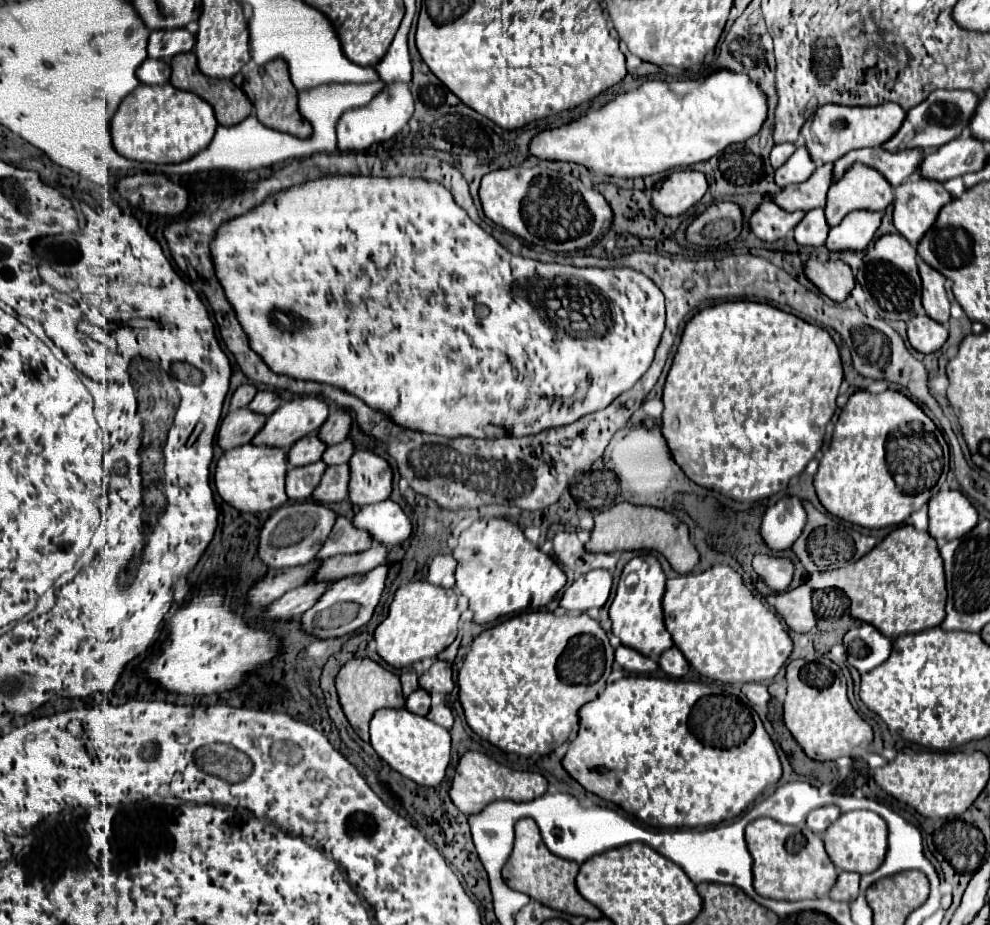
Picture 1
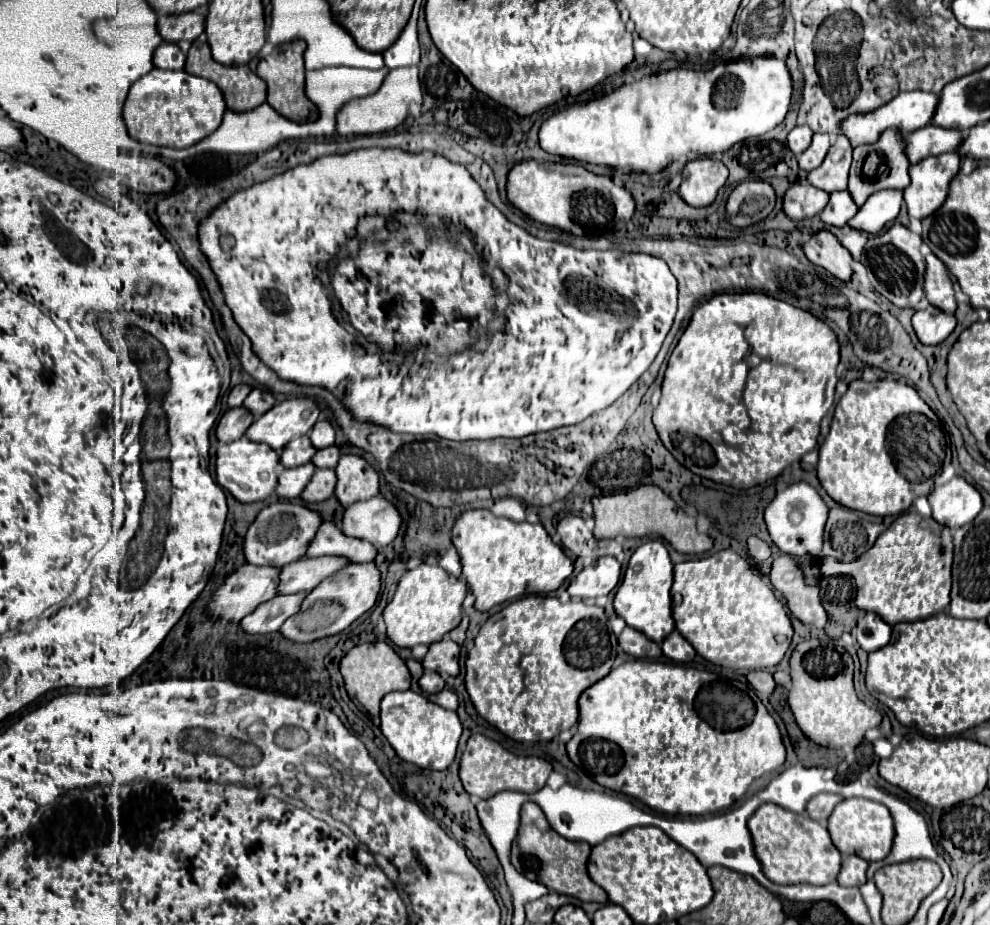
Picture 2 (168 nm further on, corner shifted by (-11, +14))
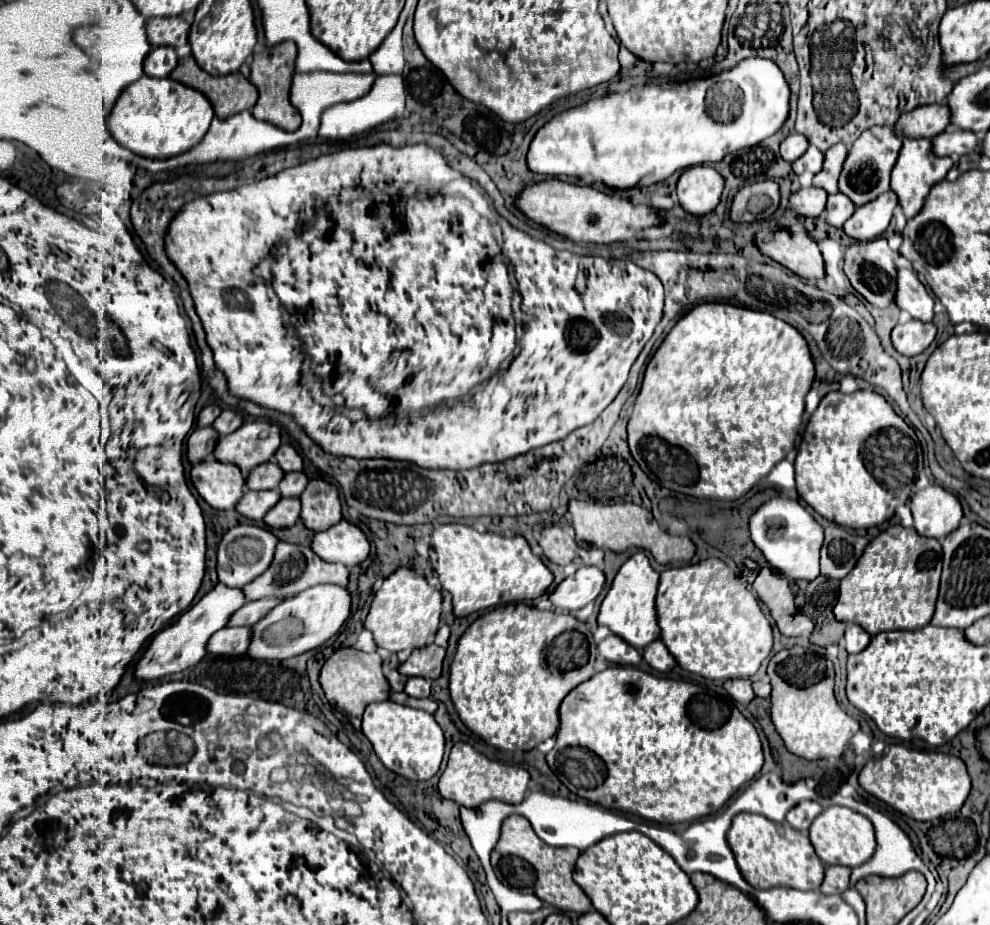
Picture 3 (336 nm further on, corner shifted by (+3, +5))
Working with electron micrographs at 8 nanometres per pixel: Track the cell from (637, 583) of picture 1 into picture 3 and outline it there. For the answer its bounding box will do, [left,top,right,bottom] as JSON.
[598,552,660,650]

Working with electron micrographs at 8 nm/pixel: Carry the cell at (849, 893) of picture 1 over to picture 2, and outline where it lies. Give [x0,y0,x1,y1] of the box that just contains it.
[838,855,868,887]

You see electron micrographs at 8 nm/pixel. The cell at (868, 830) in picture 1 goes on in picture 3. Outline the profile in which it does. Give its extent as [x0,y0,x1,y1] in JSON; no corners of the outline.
[810,806,876,868]

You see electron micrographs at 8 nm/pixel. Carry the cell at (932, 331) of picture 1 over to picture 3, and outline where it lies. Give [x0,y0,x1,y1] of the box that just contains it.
[892,320,936,356]

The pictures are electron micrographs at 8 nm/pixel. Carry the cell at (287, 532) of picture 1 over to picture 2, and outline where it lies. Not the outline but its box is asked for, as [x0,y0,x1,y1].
[244,499,322,567]

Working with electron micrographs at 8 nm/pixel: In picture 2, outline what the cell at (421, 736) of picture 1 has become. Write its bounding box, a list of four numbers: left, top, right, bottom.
[380,691,462,771]

